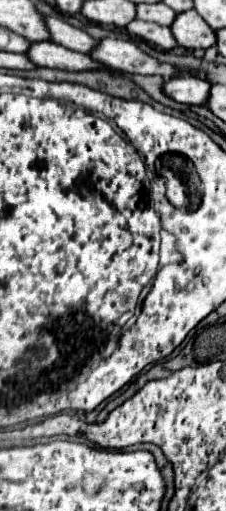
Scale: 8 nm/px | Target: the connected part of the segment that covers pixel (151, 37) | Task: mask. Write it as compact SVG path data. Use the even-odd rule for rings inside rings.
M134 19L126 29L130 33L154 43L154 45L160 45L162 49L174 49L172 45L176 45L176 39L174 39L170 27L162 27L162 25L156 25L156 23Z

